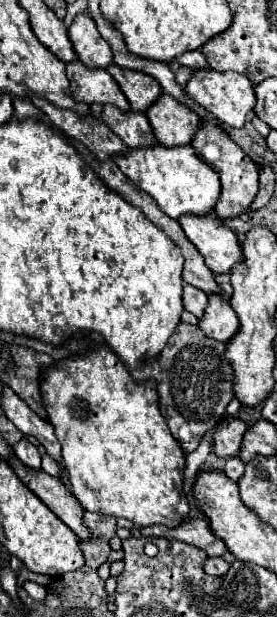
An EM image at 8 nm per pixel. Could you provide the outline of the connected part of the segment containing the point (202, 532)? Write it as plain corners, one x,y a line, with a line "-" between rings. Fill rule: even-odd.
185,519
181,527
143,527
141,533
145,537
167,537
167,539
179,539
189,545
195,545
203,549
209,557
213,555
223,555
227,551
225,543
217,539
211,529
207,519

